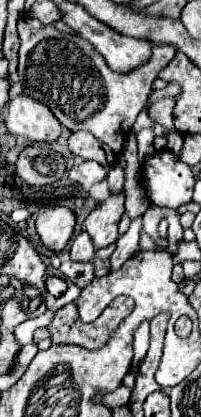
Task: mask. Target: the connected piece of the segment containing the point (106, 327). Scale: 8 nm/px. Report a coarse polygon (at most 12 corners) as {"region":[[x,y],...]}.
{"region":[[119,296],[91,325],[76,303],[54,313],[54,345],[102,349],[133,309]]}

